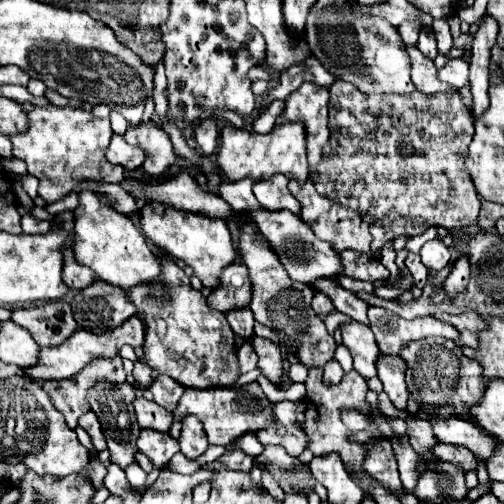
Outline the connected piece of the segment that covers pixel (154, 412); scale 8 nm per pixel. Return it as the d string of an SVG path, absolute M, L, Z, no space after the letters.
M134 398L132 404L136 410L136 418L138 418L140 428L152 428L158 432L170 430L172 414L166 408L162 408L154 400L146 400L146 398Z

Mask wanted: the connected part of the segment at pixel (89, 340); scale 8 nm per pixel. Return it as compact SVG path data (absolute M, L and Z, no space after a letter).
M136 314L130 320L126 320L120 328L114 328L110 332L102 332L102 334L94 334L88 330L78 330L74 332L66 344L54 346L54 348L42 348L42 358L40 358L40 368L30 368L24 370L24 374L32 376L32 378L42 378L42 380L60 380L60 378L72 378L72 374L78 374L84 366L88 366L90 362L98 360L98 358L114 358L120 348L124 344L130 344L134 348L142 348L144 346L144 334L146 326L144 320Z

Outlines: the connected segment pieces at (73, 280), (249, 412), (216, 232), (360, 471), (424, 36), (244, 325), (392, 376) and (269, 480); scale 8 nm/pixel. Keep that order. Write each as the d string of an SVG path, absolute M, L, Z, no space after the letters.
M64 248L64 258L68 258L64 264L64 282L70 290L82 290L90 286L92 280L96 280L96 274L88 266L76 264L70 248Z
M250 382L242 388L224 388L224 390L186 390L184 396L180 398L174 416L176 418L184 418L186 414L194 414L200 418L200 422L204 424L204 432L210 440L210 444L222 444L228 446L230 440L242 436L244 432L256 432L262 428L268 428L276 422L276 414L274 414L274 402L270 402L266 398L266 394L262 392L258 382Z
M148 204L140 210L140 226L146 238L156 244L172 260L182 260L194 268L194 274L210 290L222 284L222 270L236 262L238 250L234 248L228 224L224 220L208 220L208 216L196 216L192 212L176 212L174 208L160 208L160 204Z
M312 370L308 374L308 380L306 380L306 390L308 390L308 394L306 394L308 408L306 408L306 422L302 424L302 428L304 428L306 436L310 438L310 446L308 448L314 452L314 456L328 456L332 452L338 452L342 462L344 462L344 466L348 468L350 476L354 478L354 482L364 490L366 496L370 496L368 488L372 484L380 484L382 486L382 482L376 480L372 474L368 474L364 470L362 464L366 460L368 448L362 442L354 442L350 438L350 430L342 422L342 414L348 412L348 410L356 410L356 412L362 412L362 414L370 412L370 404L366 400L366 394L370 392L370 388L368 388L366 380L356 370L350 370L340 384L326 386L326 384L322 384L322 370Z
M420 32L420 38L418 38L418 50L428 56L428 58L436 58L438 56L438 50L436 50L436 40L434 40L434 34L432 32Z
M242 308L242 310L236 310L236 312L228 312L226 316L228 316L228 322L232 324L232 330L234 330L234 316L236 316L236 334L240 338L250 338L250 330L254 330L252 310Z
M382 356L378 364L378 378L384 384L384 392L390 396L398 410L406 408L408 390L404 382L404 360L400 356Z
M256 457L253 458L253 461L255 466L257 466L263 471L263 476L262 476L263 487L277 502L283 503L285 493L280 488L278 482L274 480L273 476L270 473L266 472L266 469L258 462Z

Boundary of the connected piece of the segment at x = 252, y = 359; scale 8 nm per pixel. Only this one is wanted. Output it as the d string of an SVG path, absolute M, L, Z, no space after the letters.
M252 340L244 342L240 348L238 348L238 360L240 360L240 368L242 372L250 372L258 366L258 358L256 358L256 352L252 348Z

